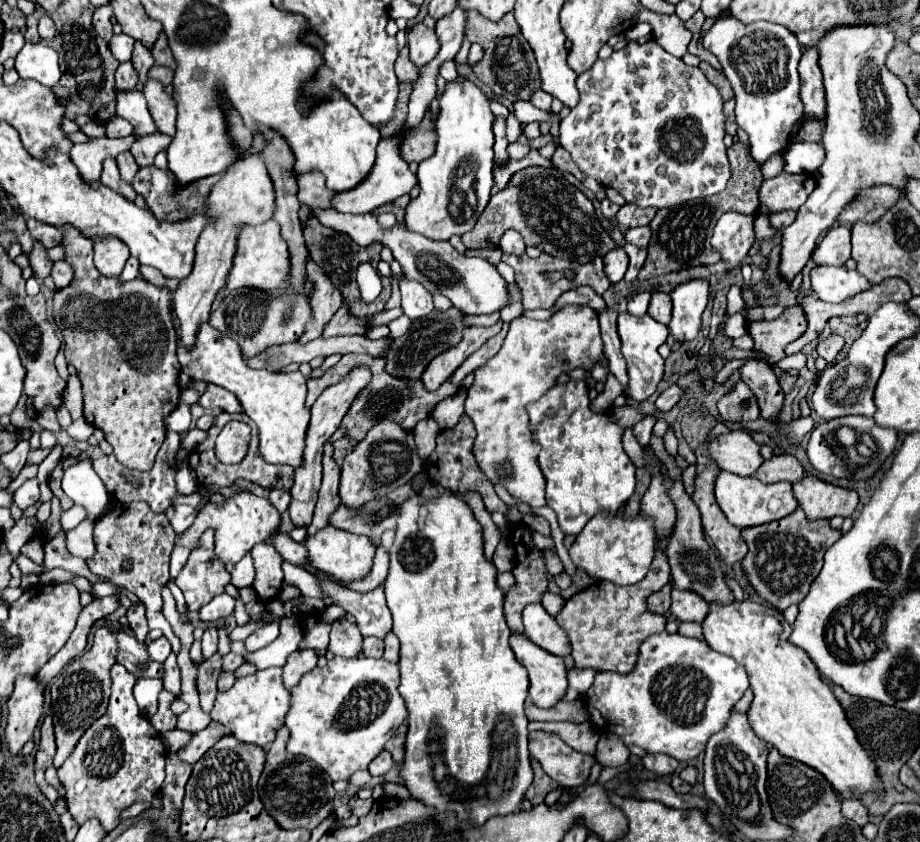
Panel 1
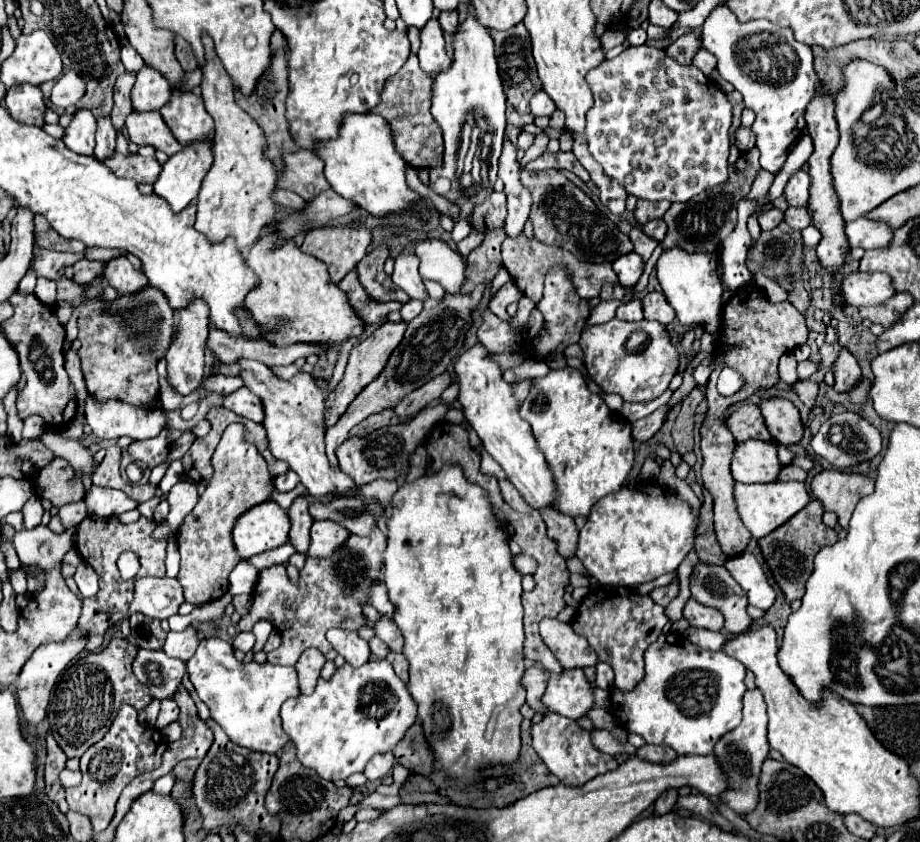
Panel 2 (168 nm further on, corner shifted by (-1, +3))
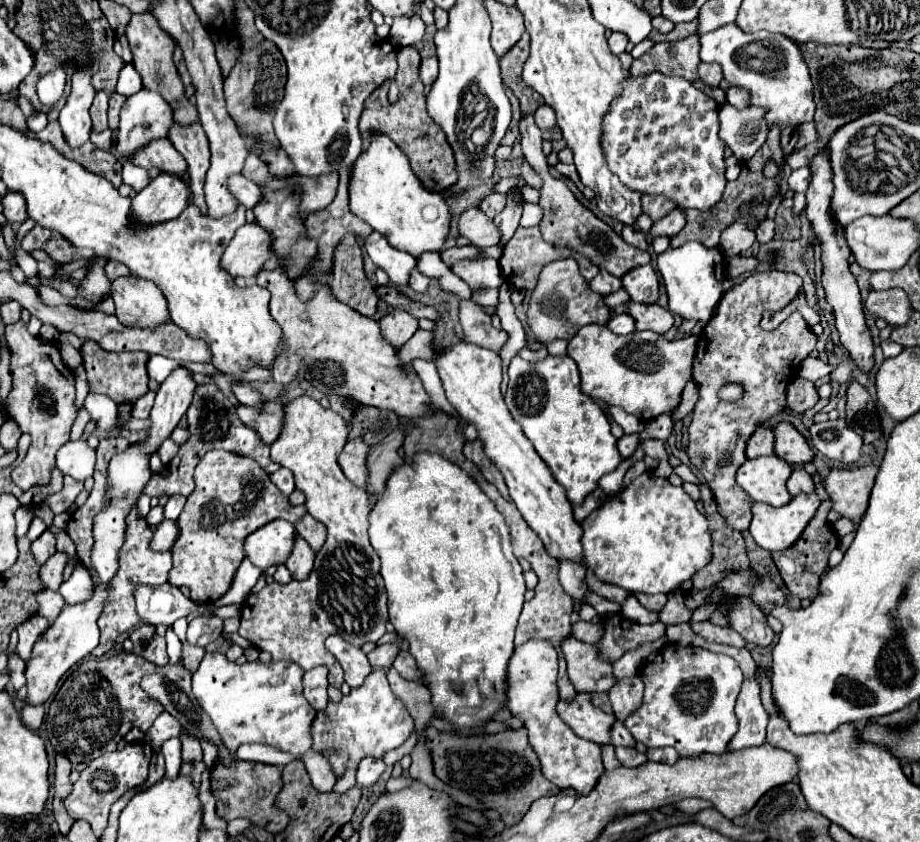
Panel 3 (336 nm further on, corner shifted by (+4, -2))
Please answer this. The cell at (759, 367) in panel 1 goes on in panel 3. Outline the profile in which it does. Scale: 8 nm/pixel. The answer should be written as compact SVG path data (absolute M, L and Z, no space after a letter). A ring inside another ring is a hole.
M788 422L774 426L774 454L788 464L792 462L810 462L814 452L810 450L806 438Z

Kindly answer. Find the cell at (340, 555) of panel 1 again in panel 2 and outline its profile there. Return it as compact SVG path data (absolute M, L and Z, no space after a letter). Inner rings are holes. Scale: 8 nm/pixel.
M313 521L311 527L311 547L307 555L313 557L329 557L335 547L345 543L349 537L349 531L333 521Z

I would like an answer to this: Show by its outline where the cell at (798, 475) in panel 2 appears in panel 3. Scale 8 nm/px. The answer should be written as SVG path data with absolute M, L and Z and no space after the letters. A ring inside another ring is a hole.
M794 470L794 472L792 472L792 476L788 478L786 486L788 486L790 496L802 494L802 492L812 492L812 490L814 490L814 482L812 482L810 474L808 474L808 472L804 472L804 470Z

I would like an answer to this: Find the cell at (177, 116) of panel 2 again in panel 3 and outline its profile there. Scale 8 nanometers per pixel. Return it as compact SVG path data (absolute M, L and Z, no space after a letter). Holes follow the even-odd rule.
M174 122L168 130L168 140L188 162L188 178L192 186L192 202L204 214L204 178L210 166L210 150L208 138L200 126L200 122L192 122L188 126Z

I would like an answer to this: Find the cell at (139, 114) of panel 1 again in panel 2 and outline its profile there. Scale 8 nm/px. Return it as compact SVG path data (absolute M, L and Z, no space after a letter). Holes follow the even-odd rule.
M153 111L153 113L131 113L127 117L127 133L129 133L129 141L135 143L137 147L149 145L155 151L163 151L167 155L179 153L179 149L183 147L173 133L169 131L169 127L165 125L163 117Z

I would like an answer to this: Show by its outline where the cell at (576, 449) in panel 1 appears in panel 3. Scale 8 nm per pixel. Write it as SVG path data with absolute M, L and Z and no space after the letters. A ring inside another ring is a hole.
M548 356L538 364L514 358L508 374L510 384L504 398L512 418L522 426L554 478L566 488L570 504L580 506L598 488L598 480L624 462L610 432L606 412L590 396L582 394L580 372L570 356Z

